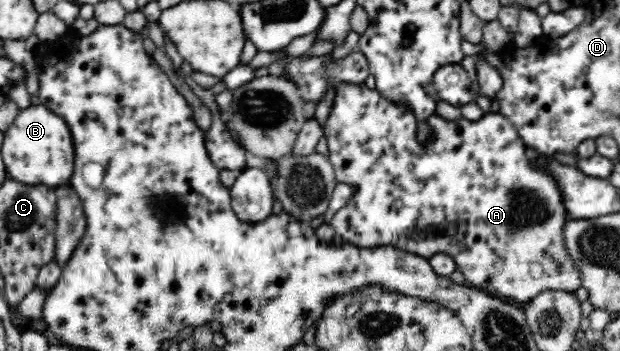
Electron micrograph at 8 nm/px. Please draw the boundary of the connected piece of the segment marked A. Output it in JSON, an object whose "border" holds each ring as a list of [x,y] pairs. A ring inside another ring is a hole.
{"border":[[[342,81],[334,92],[322,127],[335,178],[353,189],[349,201],[334,214],[330,224],[343,242],[360,248],[396,247],[425,259],[436,253],[450,255],[464,272],[466,284],[520,305],[547,290],[575,293],[583,287],[580,270],[564,242],[564,225],[569,216],[557,179],[531,157],[507,117],[499,111],[483,113],[477,120],[462,116],[446,119],[432,113],[428,135],[421,137],[412,109],[394,103],[376,87],[368,88],[364,81]]]}

